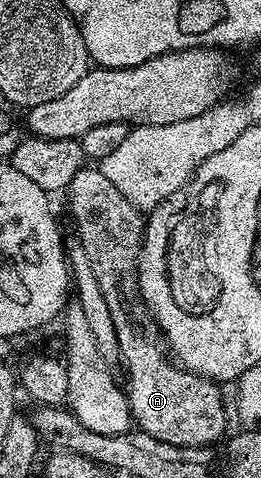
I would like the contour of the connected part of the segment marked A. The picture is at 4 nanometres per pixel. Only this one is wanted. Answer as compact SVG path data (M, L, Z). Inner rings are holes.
M86 165L82 167L79 173L75 173L75 177L67 188L67 196L68 195L69 211L73 214L74 225L77 226L75 238L81 242L83 249L87 249L87 261L91 261L91 269L95 273L95 281L99 281L99 289L103 289L103 298L107 300L107 310L111 312L111 322L115 324L115 337L119 337L119 363L120 366L125 366L125 375L129 378L129 387L127 383L127 394L129 396L129 414L132 422L136 424L140 430L146 431L148 435L155 437L159 441L163 441L167 445L179 445L180 447L207 447L216 444L218 440L226 434L226 432L224 433L225 399L221 396L222 388L214 383L208 375L196 375L195 373L186 371L184 367L178 365L176 362L171 361L166 348L163 346L161 328L158 327L149 308L146 307L144 298L139 294L137 285L137 261L141 258L141 248L145 237L146 216L138 211L135 205L131 205L131 201L127 201L127 197L123 197L123 193L119 193L119 189L115 189L115 185L111 185L111 181L107 181L107 177L103 177L101 170L93 165Z

